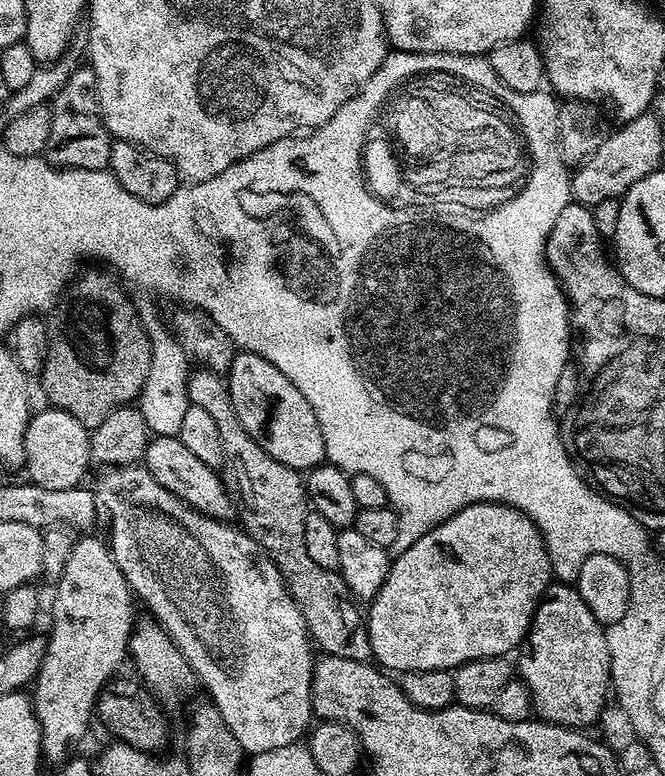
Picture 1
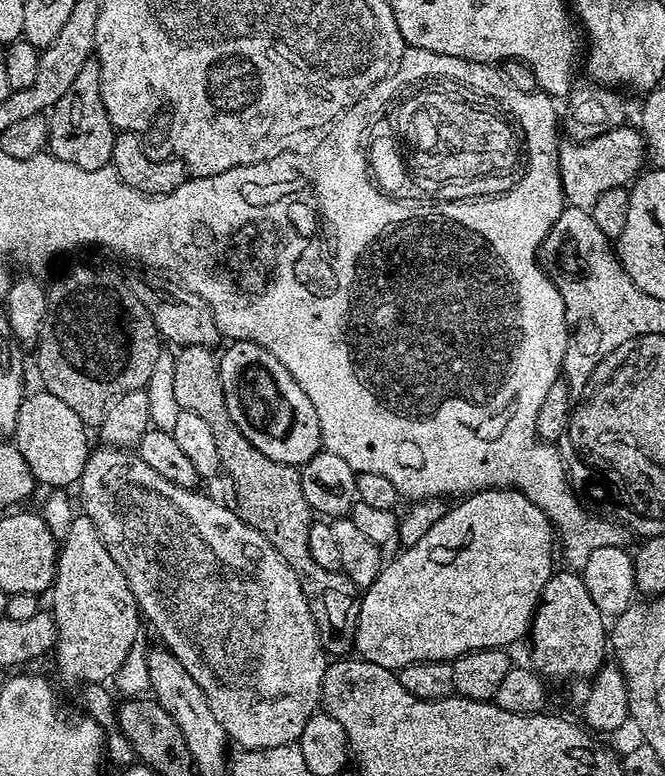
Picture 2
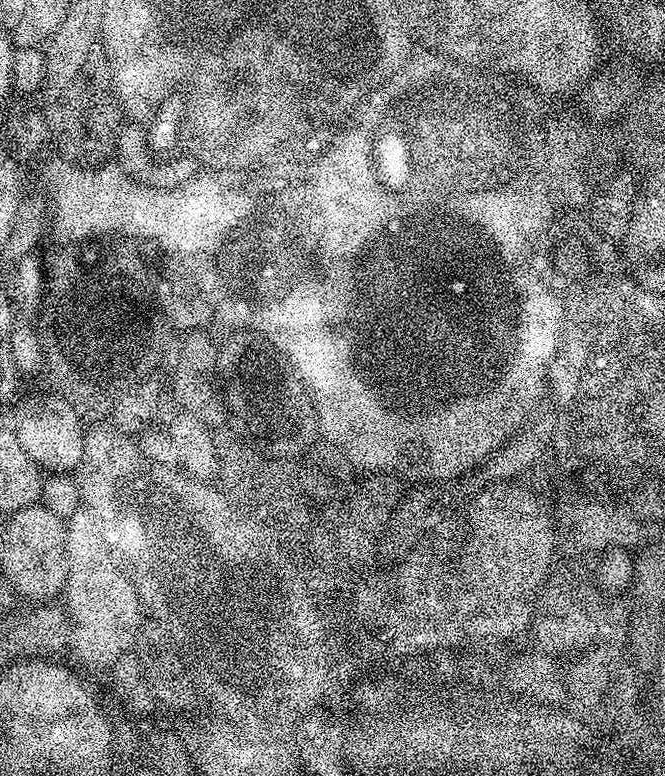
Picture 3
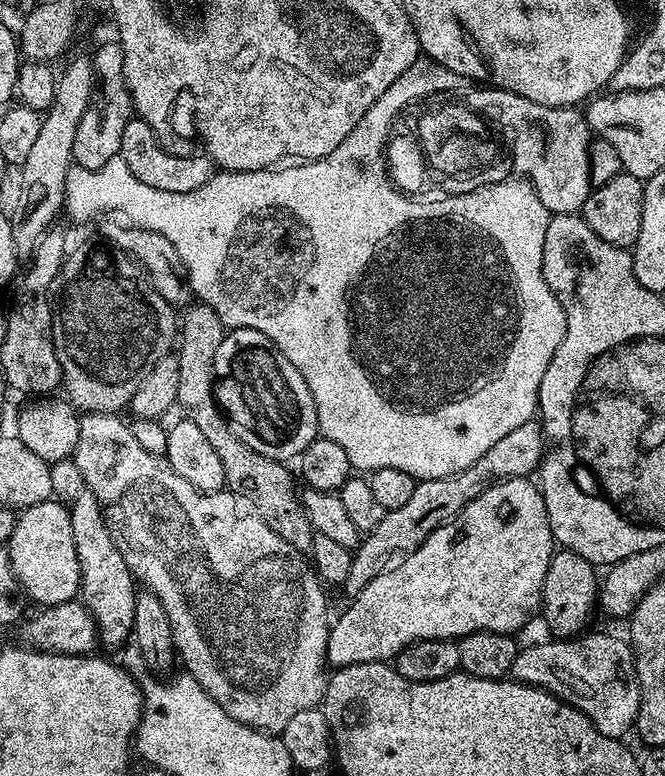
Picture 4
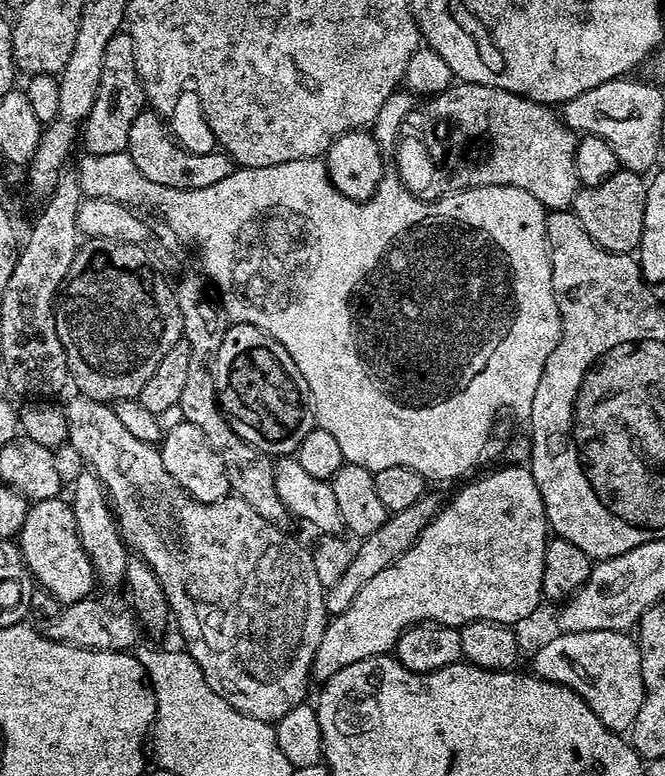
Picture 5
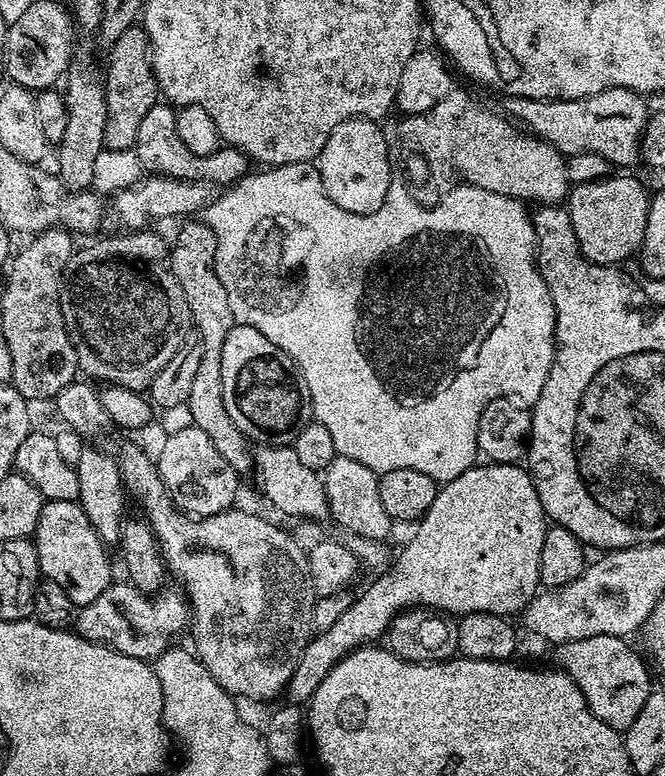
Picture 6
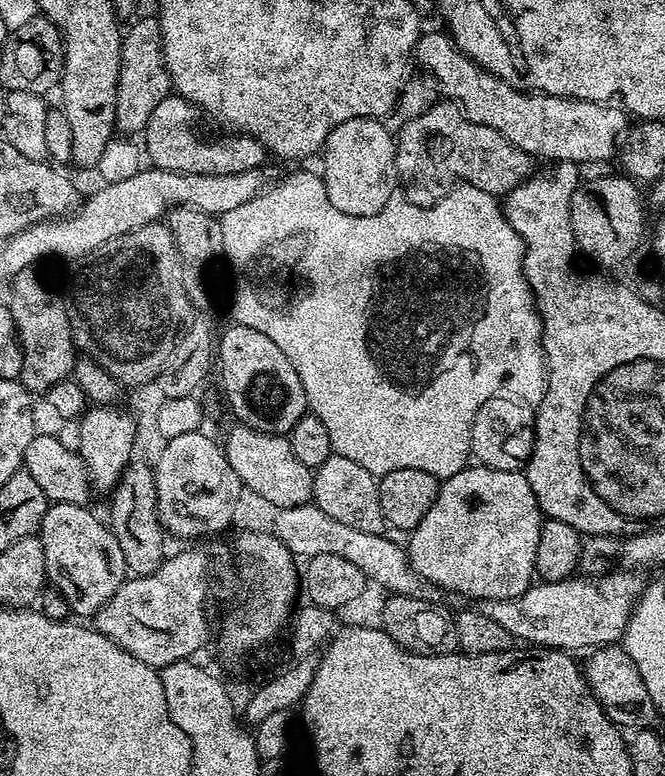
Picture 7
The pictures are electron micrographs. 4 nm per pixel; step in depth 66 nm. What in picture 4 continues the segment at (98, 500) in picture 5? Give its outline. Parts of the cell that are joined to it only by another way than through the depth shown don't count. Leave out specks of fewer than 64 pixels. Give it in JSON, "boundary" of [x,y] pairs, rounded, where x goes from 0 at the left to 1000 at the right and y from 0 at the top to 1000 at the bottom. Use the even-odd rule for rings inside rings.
{"boundary":[[[128,631],[117,637],[114,644],[105,649],[105,679],[111,683],[111,709],[114,710],[114,723],[120,731],[120,765],[119,772],[135,786],[138,795],[144,798],[147,811],[147,825],[152,831],[162,835],[179,836],[188,823],[198,817],[198,803],[202,802],[202,776],[208,762],[206,749],[198,741],[198,736],[189,729],[189,719],[171,704],[171,693],[165,693],[165,683],[156,671],[156,664],[150,657],[150,649],[141,642],[141,637]]]}

